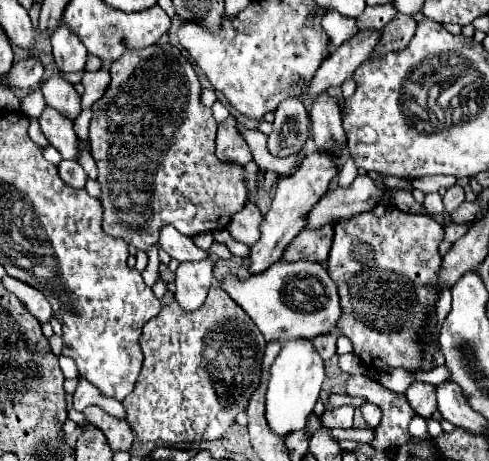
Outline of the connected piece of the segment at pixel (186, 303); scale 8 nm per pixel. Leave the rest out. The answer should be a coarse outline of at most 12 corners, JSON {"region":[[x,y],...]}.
{"region":[[212,256],[178,266],[174,300],[194,312],[214,282]]}

